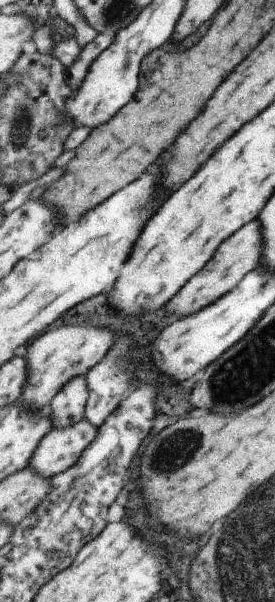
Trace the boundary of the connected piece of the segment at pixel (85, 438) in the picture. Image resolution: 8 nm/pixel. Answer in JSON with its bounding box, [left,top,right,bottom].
[30,419,99,479]

